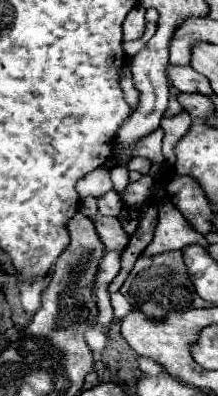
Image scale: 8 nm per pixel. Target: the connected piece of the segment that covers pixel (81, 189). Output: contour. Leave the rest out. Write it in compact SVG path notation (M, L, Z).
M97 167L91 173L87 173L79 183L77 183L77 193L81 199L85 197L101 197L105 191L109 191L111 185L111 175L109 167Z

